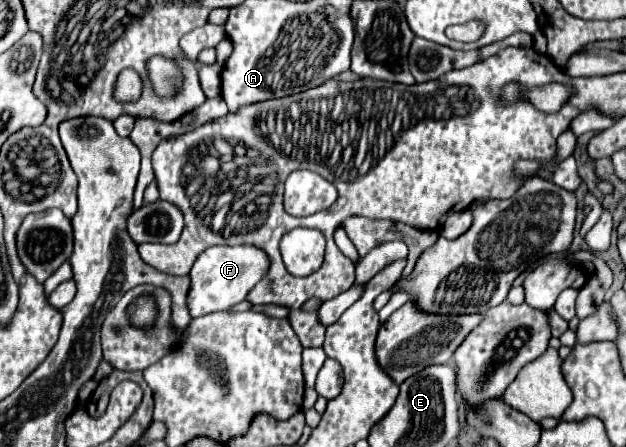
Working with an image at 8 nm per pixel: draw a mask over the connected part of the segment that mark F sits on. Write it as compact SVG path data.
M219 246L207 248L191 268L191 286L187 292L187 308L189 316L197 318L209 312L227 310L229 306L241 302L247 292L263 278L267 272L267 256L259 252L259 248L251 246Z

